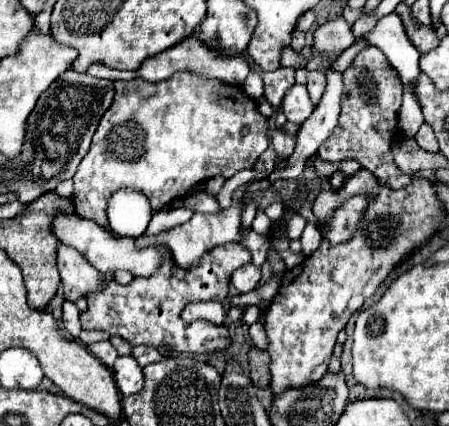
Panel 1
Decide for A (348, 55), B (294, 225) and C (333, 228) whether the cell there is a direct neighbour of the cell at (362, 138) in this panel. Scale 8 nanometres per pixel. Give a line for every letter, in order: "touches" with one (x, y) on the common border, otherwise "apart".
A: touches (353, 58)
B: apart
C: apart

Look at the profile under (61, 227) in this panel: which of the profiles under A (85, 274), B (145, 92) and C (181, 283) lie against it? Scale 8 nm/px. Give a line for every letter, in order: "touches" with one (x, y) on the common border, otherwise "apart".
A: touches (84, 258)
B: touches (90, 219)
C: touches (152, 273)

